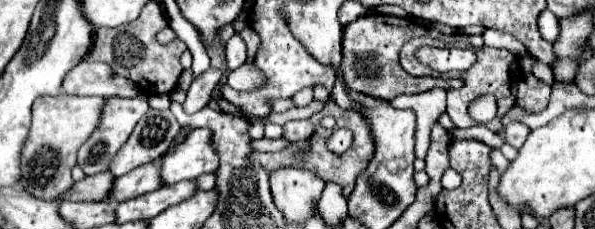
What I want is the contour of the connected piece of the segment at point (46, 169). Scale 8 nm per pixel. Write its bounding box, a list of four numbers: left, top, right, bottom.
[22,94,104,202]

